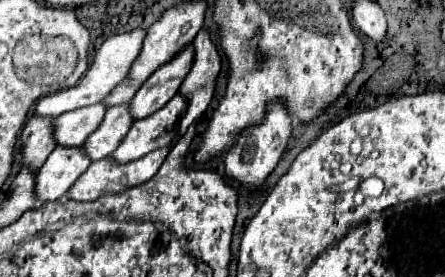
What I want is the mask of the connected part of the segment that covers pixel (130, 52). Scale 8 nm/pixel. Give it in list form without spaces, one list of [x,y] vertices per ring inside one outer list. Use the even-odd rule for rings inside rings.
[[[136,29],[130,33],[122,33],[122,35],[114,35],[110,39],[106,39],[102,43],[102,47],[96,51],[92,65],[88,67],[84,79],[80,79],[74,87],[70,89],[62,89],[58,93],[46,95],[36,103],[34,115],[36,117],[58,117],[62,113],[80,109],[80,107],[88,107],[88,105],[96,105],[102,103],[102,97],[106,97],[106,93],[110,93],[110,89],[114,89],[114,85],[118,85],[118,81],[126,79],[126,73],[130,71],[130,65],[134,63],[134,57],[138,57],[140,49],[142,49],[142,39],[144,39],[146,31],[144,29]]]

